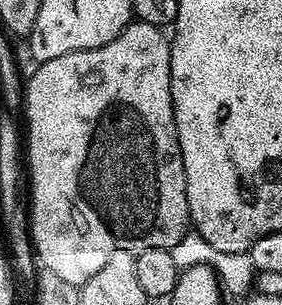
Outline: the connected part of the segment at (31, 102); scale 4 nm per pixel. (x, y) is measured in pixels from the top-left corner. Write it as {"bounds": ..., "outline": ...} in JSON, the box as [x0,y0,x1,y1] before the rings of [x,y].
{"bounds":[22,21,189,287],"outline":[[[133,21],[114,41],[94,49],[82,49],[74,53],[62,53],[50,61],[39,64],[36,72],[26,79],[26,94],[22,99],[22,110],[28,114],[28,149],[26,145],[26,171],[32,174],[32,213],[30,212],[30,234],[35,258],[45,271],[55,273],[70,285],[79,287],[102,265],[110,253],[118,249],[127,251],[145,251],[146,249],[170,248],[189,230],[188,198],[186,197],[186,173],[180,152],[180,142],[174,123],[172,108],[172,86],[170,85],[170,53],[172,44],[169,36],[161,28]]]}

